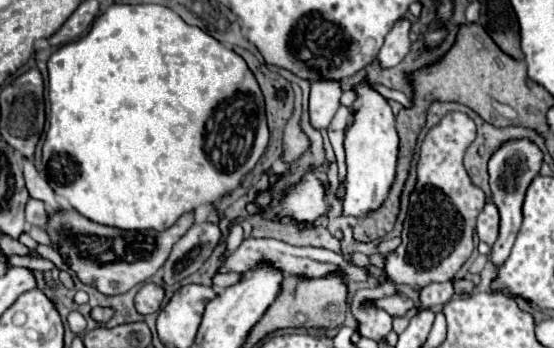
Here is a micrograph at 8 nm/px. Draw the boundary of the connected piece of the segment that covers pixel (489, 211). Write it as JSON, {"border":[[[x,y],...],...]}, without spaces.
{"border":[[[489,201],[477,217],[477,235],[487,245],[493,245],[497,239],[497,231],[499,231],[499,213],[497,207]]]}

